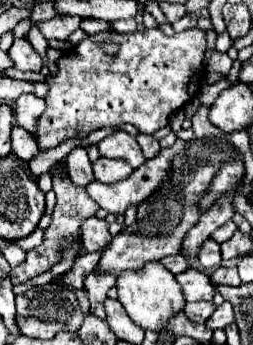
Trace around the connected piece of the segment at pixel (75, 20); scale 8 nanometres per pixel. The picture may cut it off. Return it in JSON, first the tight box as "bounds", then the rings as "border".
{"bounds":[36,16,82,40],"border":[[[54,16],[52,20],[38,22],[36,26],[46,40],[50,40],[50,38],[68,40],[68,36],[80,26],[80,20],[82,18],[78,18],[78,16]]]}

